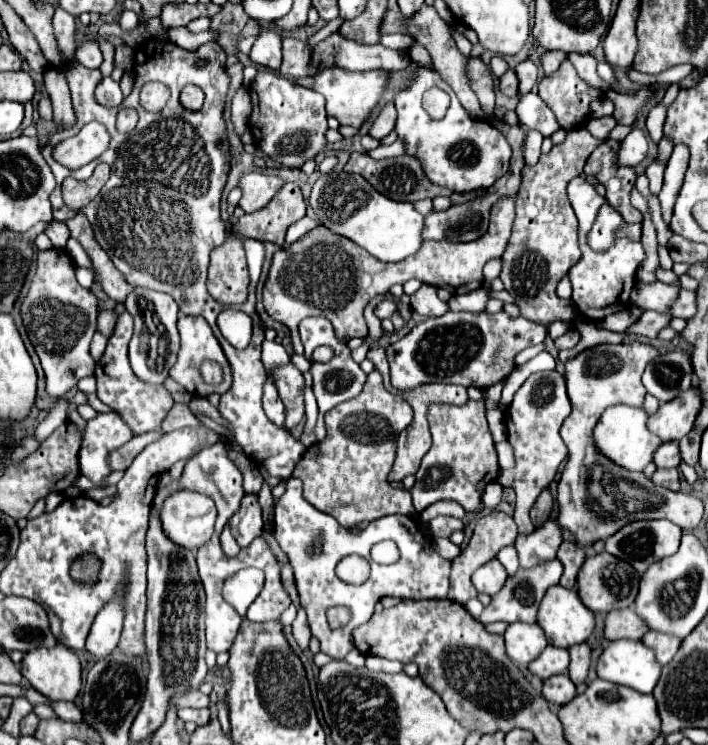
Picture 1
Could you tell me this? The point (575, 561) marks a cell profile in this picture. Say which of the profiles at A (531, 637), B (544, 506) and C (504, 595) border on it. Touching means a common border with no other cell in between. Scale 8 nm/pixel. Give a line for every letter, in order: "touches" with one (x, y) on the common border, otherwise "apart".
A: apart
B: apart
C: touches (562, 568)

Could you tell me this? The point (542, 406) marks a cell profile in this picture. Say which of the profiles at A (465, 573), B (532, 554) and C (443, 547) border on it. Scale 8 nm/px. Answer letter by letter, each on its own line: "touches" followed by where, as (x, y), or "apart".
A: touches (515, 524)
B: touches (528, 532)
C: apart

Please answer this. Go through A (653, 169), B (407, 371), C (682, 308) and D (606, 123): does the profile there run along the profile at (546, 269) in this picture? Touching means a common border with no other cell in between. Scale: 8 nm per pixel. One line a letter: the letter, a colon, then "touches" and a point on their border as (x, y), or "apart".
A: apart
B: touches (532, 320)
C: apart
D: touches (593, 135)

